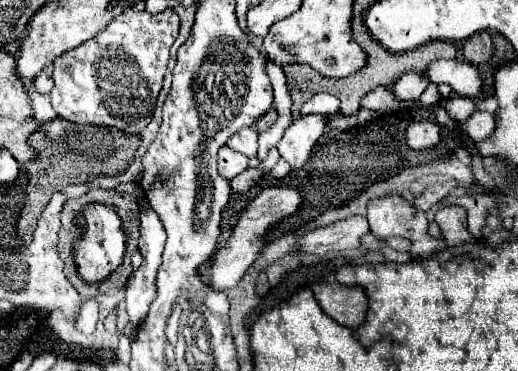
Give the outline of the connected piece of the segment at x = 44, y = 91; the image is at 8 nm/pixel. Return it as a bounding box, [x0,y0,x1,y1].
[34,67,54,95]

